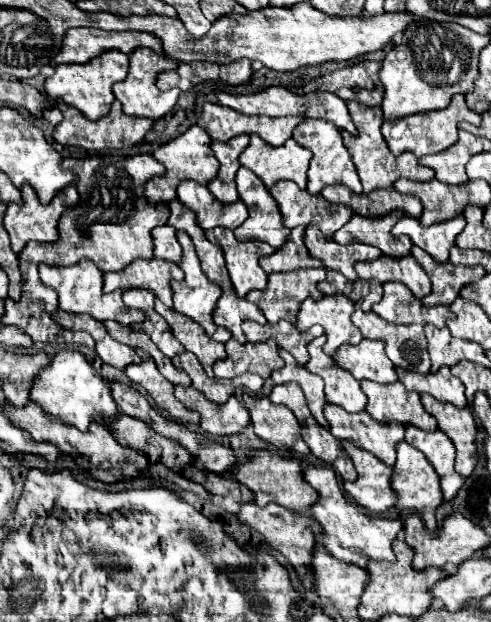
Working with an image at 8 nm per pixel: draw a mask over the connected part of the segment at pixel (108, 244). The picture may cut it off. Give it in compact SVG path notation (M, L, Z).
M136 154L136 156L96 156L96 158L82 158L82 160L64 160L64 166L76 172L78 176L78 194L80 202L76 208L70 208L60 218L58 230L60 240L52 244L38 244L38 248L26 246L26 254L36 264L50 264L50 266L70 266L78 260L92 260L102 272L120 272L124 270L132 260L152 258L152 228L164 226L170 210L168 204L150 204L144 196L144 184L156 176L164 174L164 166L154 160L152 154Z

